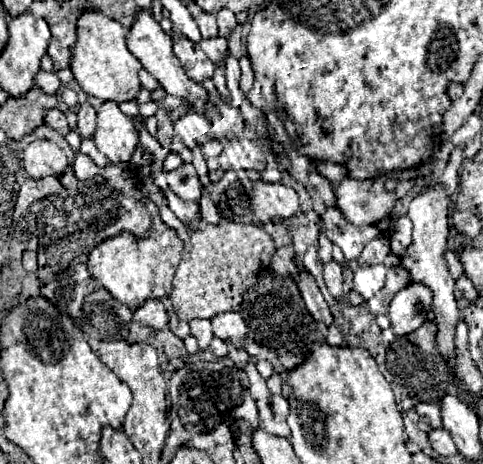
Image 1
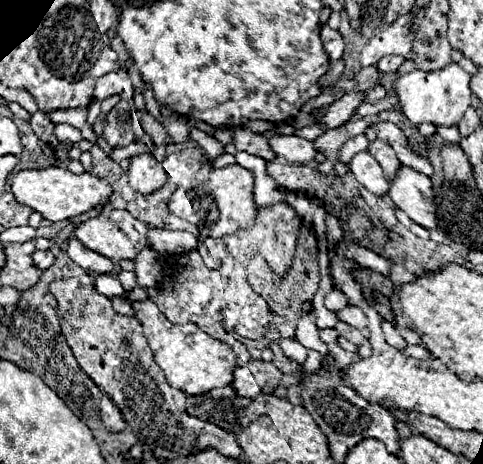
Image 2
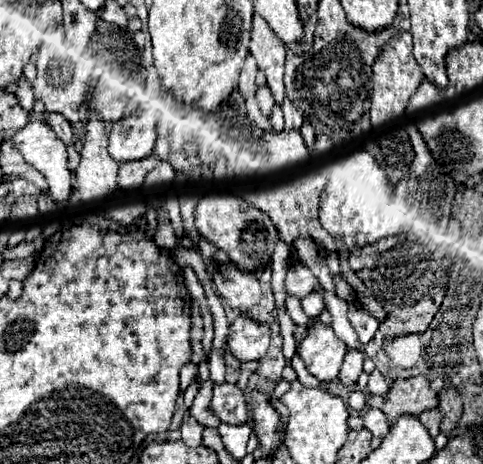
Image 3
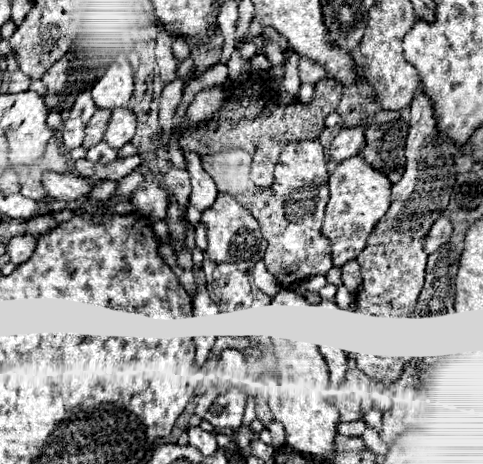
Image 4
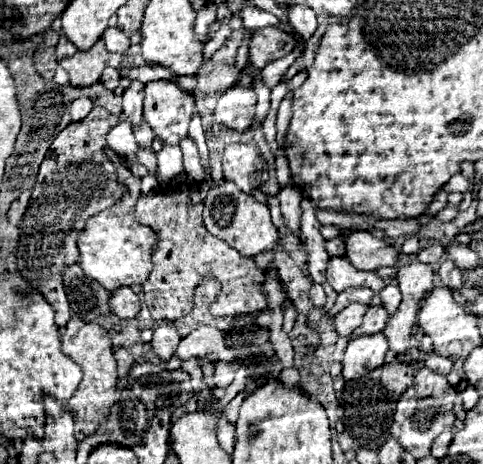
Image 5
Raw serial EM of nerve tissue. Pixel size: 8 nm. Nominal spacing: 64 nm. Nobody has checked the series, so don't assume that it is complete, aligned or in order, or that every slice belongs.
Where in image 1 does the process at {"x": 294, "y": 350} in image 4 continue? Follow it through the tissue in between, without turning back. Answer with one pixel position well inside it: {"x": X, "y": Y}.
{"x": 114, "y": 134}

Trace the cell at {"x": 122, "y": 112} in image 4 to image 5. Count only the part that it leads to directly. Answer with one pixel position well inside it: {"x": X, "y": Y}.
{"x": 350, "y": 316}

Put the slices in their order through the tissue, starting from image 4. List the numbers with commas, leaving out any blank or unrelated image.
4, 2, 5, 3, 1

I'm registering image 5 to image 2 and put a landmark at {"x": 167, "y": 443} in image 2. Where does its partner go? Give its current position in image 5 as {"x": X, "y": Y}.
{"x": 32, "y": 273}

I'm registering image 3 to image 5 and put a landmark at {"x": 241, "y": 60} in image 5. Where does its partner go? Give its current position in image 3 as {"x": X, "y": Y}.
{"x": 245, "y": 389}

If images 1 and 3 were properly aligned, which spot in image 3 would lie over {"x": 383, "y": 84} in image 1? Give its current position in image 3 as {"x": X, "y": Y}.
{"x": 82, "y": 318}

